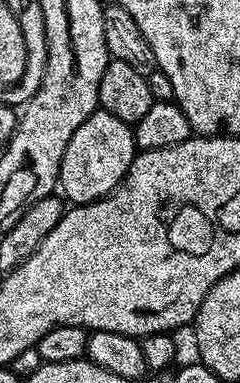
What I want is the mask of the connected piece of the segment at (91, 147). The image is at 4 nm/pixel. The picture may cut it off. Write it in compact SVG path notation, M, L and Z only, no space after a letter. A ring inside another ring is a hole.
M96 110L86 119L84 126L80 126L76 134L72 134L72 142L68 142L68 150L64 150L64 158L58 171L61 195L67 201L70 199L71 205L105 200L118 189L122 179L128 174L135 155L133 127L120 122L120 118L112 114Z

